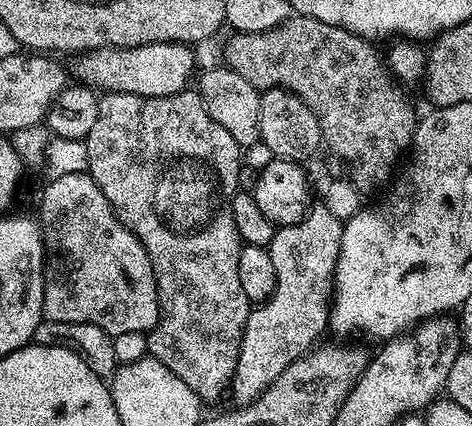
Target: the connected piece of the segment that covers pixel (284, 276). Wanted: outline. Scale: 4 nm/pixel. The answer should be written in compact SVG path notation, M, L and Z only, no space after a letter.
M318 203L300 223L283 225L268 246L276 267L276 291L265 303L251 308L234 368L235 402L249 403L277 379L294 361L315 348L318 336L330 321L334 268L338 262L343 222Z

